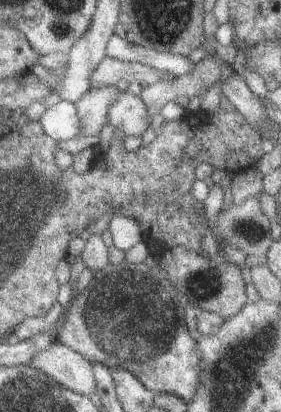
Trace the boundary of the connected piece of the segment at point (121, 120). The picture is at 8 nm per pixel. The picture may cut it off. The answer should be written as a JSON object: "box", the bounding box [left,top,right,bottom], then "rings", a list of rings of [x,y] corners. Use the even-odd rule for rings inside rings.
{"box":[106,91,155,136],"rings":[[[130,91],[118,92],[116,100],[110,104],[106,120],[117,130],[122,130],[127,136],[143,136],[155,117],[148,116],[140,96]]]}

